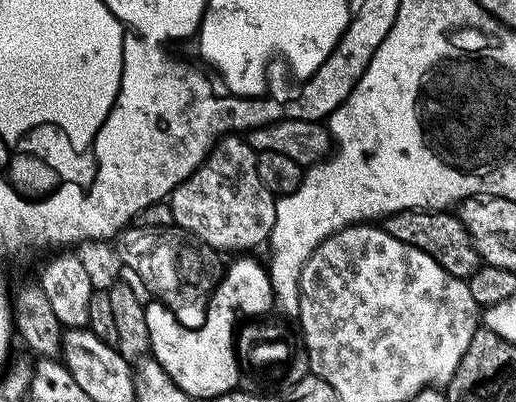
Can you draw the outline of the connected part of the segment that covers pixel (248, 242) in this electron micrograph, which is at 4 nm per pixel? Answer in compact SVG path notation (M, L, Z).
M230 133L213 144L213 150L205 156L205 160L174 189L167 202L176 226L194 235L201 243L207 244L218 253L237 251L233 253L249 253L252 247L266 242L275 225L275 205L277 199L272 191L259 181L259 173L255 173L257 156L250 149L248 142L236 134Z

